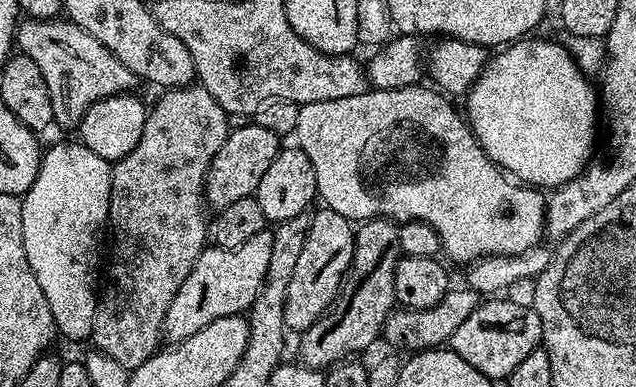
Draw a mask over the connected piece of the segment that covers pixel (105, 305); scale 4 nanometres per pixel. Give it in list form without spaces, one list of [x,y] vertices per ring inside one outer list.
[[[197,83],[167,89],[161,95],[163,97],[154,106],[149,106],[144,131],[140,131],[140,143],[136,143],[128,155],[113,162],[110,171],[108,221],[111,226],[114,224],[114,254],[106,273],[104,269],[104,284],[89,336],[97,352],[116,359],[116,363],[127,371],[140,367],[140,363],[158,352],[164,337],[164,315],[168,315],[168,307],[172,307],[180,283],[188,279],[188,271],[192,271],[196,259],[200,259],[203,249],[207,248],[206,176],[216,151],[224,147],[232,128],[231,118],[224,107],[220,107],[220,103],[216,103],[216,99]]]

